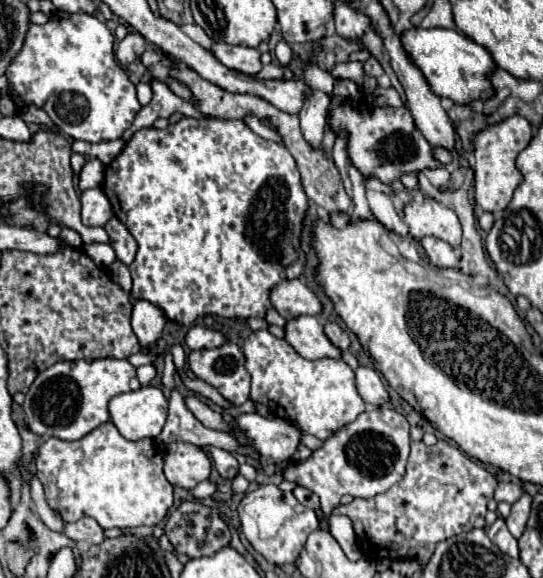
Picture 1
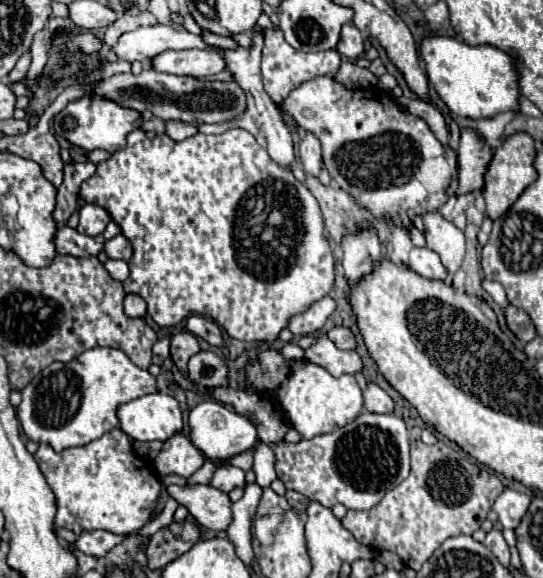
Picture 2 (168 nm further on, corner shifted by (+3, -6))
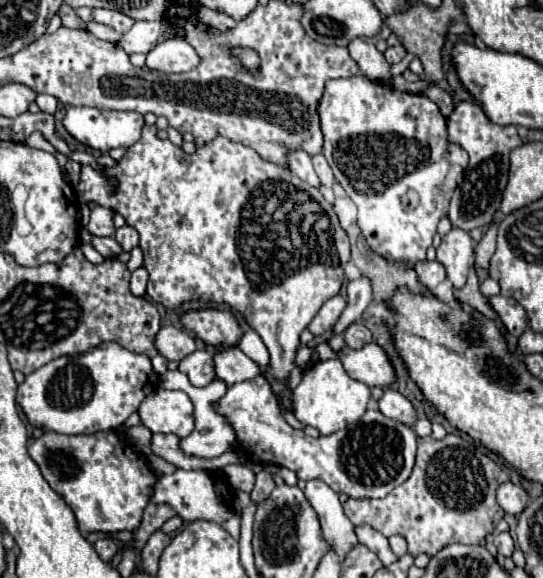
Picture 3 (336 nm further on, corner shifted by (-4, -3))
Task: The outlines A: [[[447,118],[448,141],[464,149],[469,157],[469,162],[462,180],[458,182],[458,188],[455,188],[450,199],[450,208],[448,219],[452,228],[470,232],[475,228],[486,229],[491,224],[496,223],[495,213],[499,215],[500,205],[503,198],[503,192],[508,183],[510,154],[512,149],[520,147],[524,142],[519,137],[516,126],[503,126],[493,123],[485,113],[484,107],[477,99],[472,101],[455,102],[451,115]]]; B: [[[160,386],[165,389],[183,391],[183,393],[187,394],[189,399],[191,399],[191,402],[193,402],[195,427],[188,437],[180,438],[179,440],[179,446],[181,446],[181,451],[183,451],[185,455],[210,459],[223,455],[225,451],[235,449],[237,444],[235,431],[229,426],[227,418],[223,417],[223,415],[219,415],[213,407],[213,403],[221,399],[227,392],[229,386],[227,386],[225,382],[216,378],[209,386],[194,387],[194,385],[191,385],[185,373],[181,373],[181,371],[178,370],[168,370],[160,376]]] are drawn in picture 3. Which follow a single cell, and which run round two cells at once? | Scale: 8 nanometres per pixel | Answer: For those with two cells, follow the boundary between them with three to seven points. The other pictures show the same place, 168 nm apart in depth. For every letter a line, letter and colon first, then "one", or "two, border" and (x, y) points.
A: one
B: one

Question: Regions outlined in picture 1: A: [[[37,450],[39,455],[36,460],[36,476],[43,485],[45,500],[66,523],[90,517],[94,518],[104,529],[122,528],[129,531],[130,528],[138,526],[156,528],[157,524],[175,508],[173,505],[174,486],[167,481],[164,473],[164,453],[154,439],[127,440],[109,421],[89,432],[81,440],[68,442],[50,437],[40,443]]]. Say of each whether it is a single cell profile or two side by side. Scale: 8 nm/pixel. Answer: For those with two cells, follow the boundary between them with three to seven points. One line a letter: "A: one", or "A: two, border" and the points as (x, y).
A: one

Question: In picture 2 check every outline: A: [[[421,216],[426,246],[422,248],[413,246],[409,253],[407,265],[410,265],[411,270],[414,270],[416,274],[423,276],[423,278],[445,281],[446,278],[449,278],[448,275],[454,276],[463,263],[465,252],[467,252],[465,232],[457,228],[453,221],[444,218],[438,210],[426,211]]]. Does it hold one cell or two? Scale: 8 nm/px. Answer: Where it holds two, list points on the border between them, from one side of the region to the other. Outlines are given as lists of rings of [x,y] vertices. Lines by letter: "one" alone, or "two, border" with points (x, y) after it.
A: two, border (424, 247), (432, 249), (439, 255), (441, 263), (449, 274)

